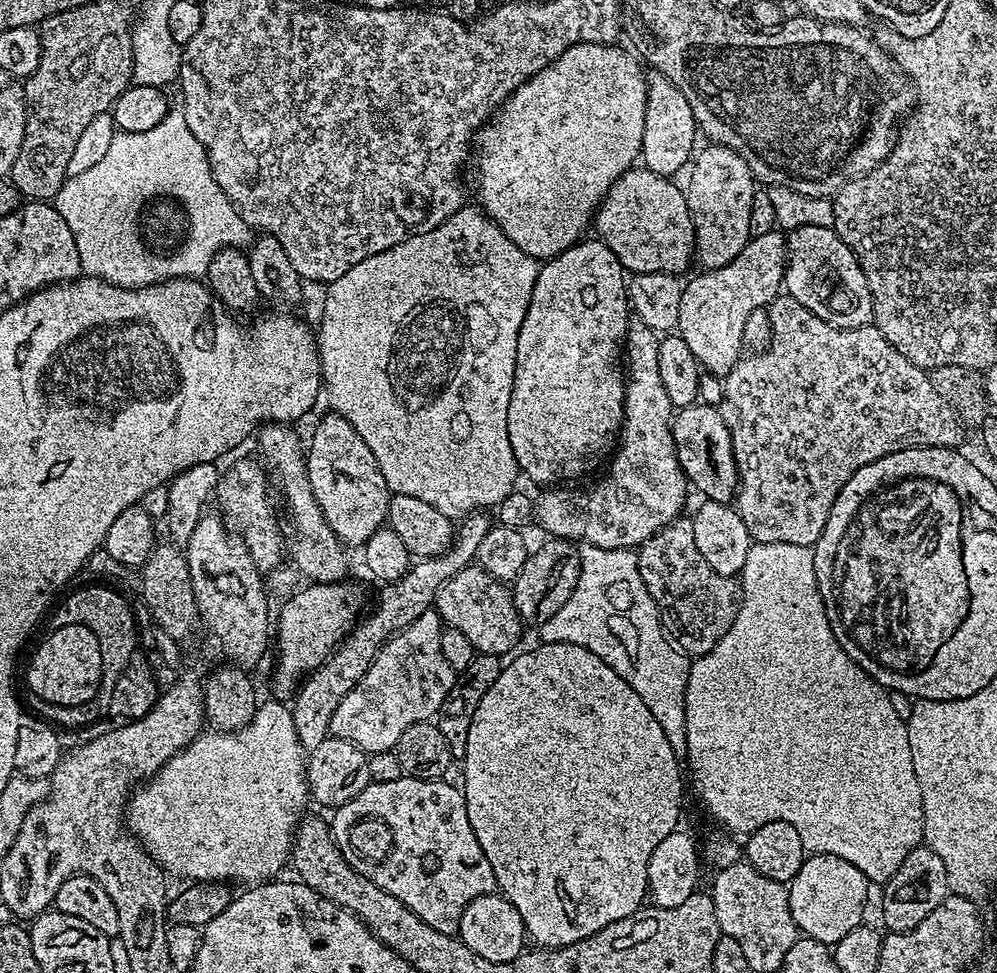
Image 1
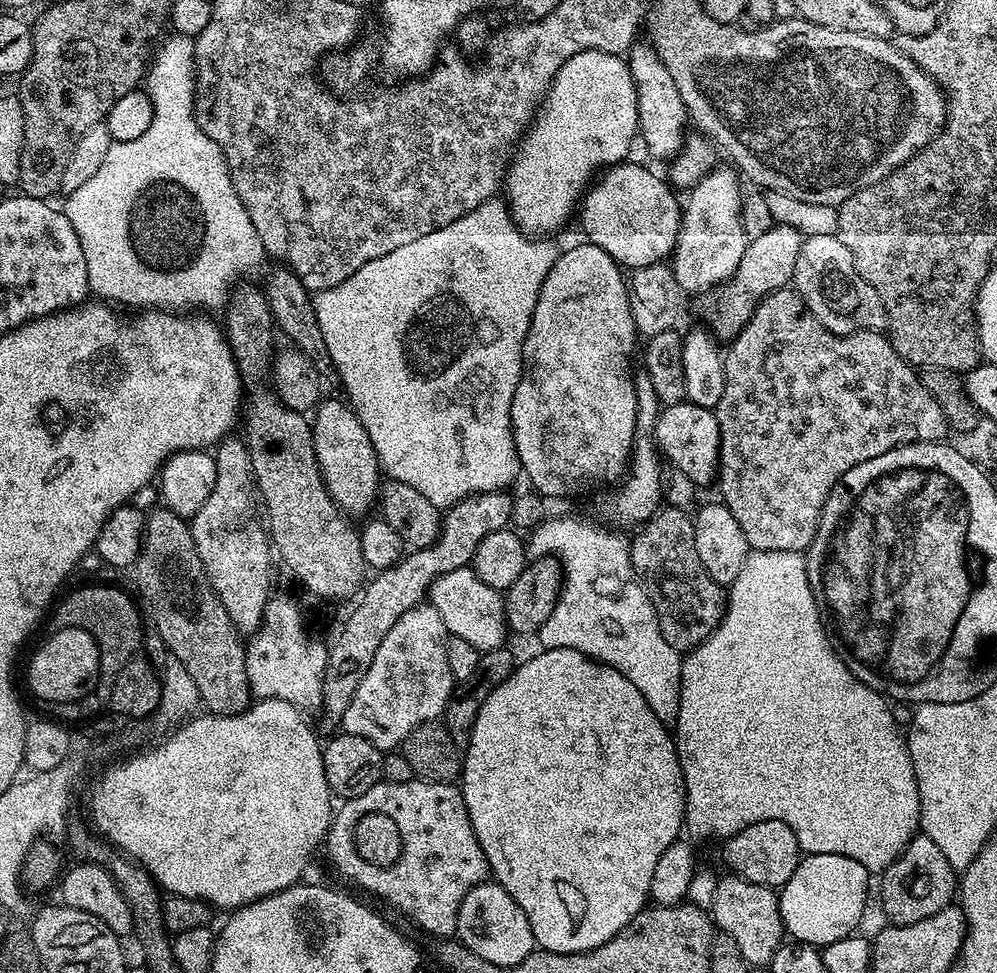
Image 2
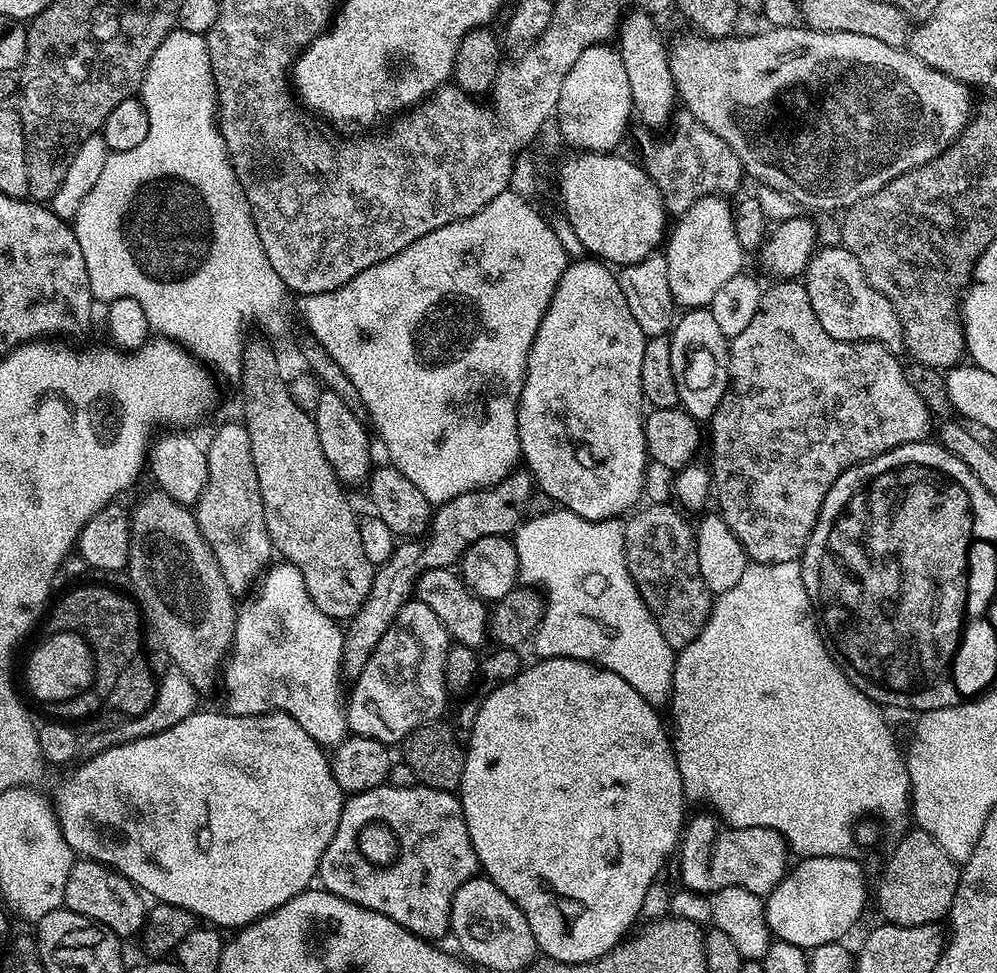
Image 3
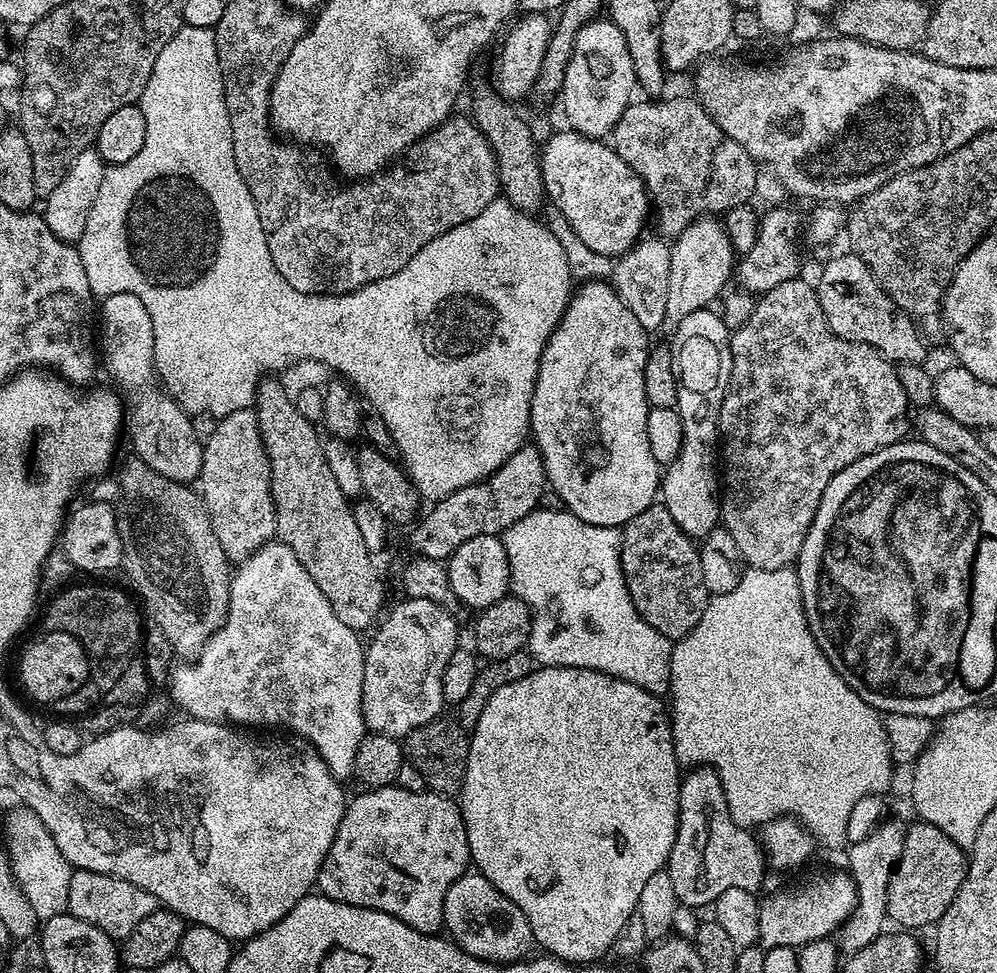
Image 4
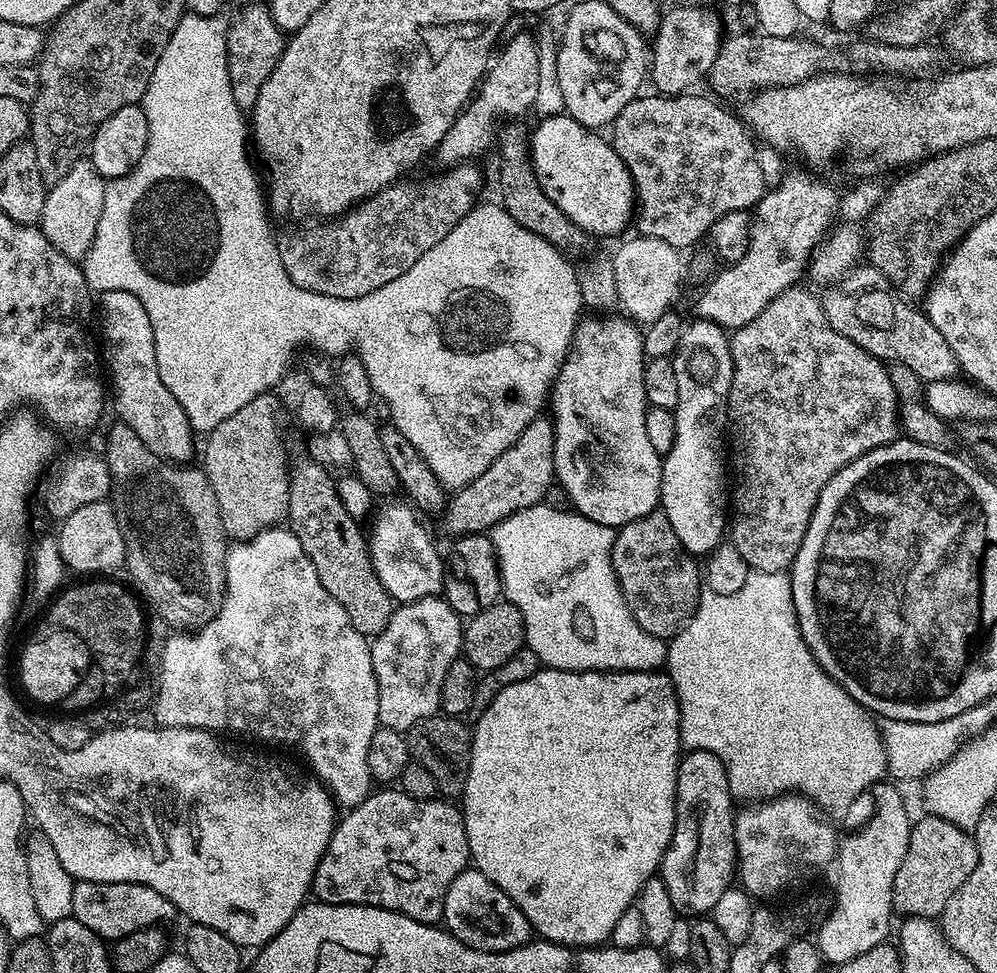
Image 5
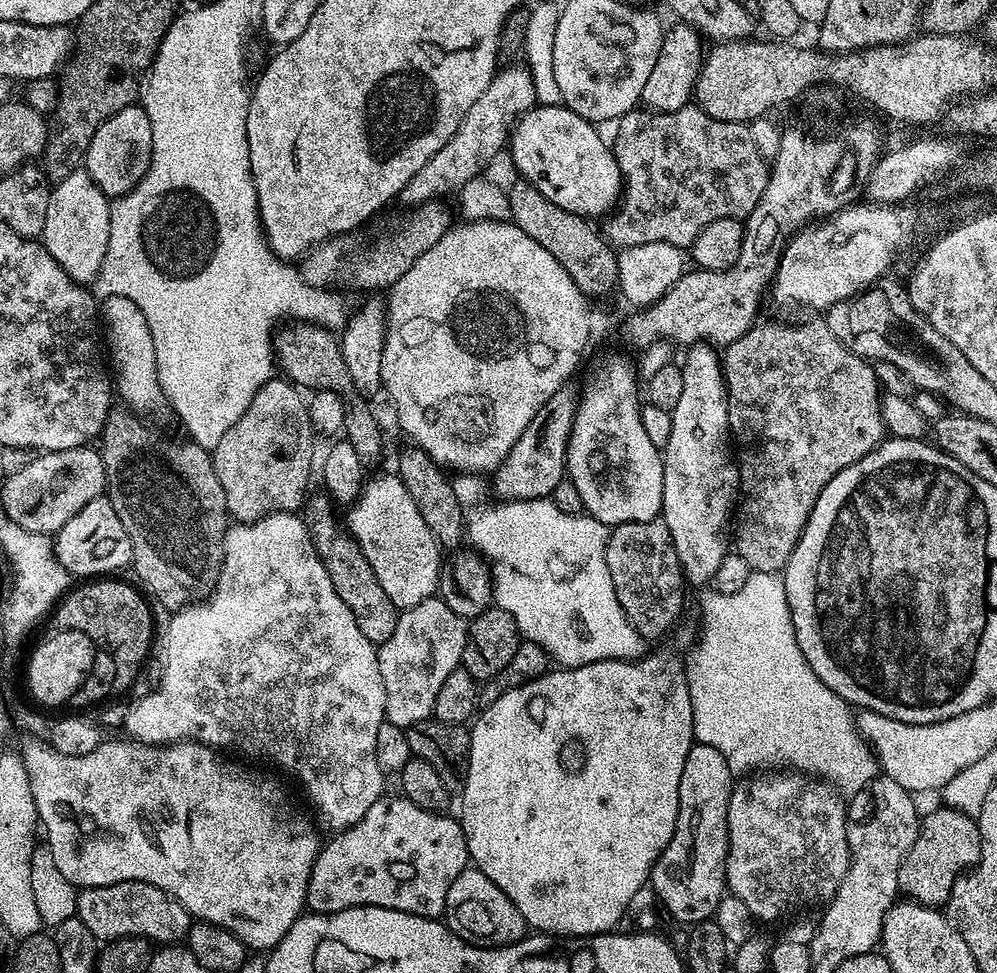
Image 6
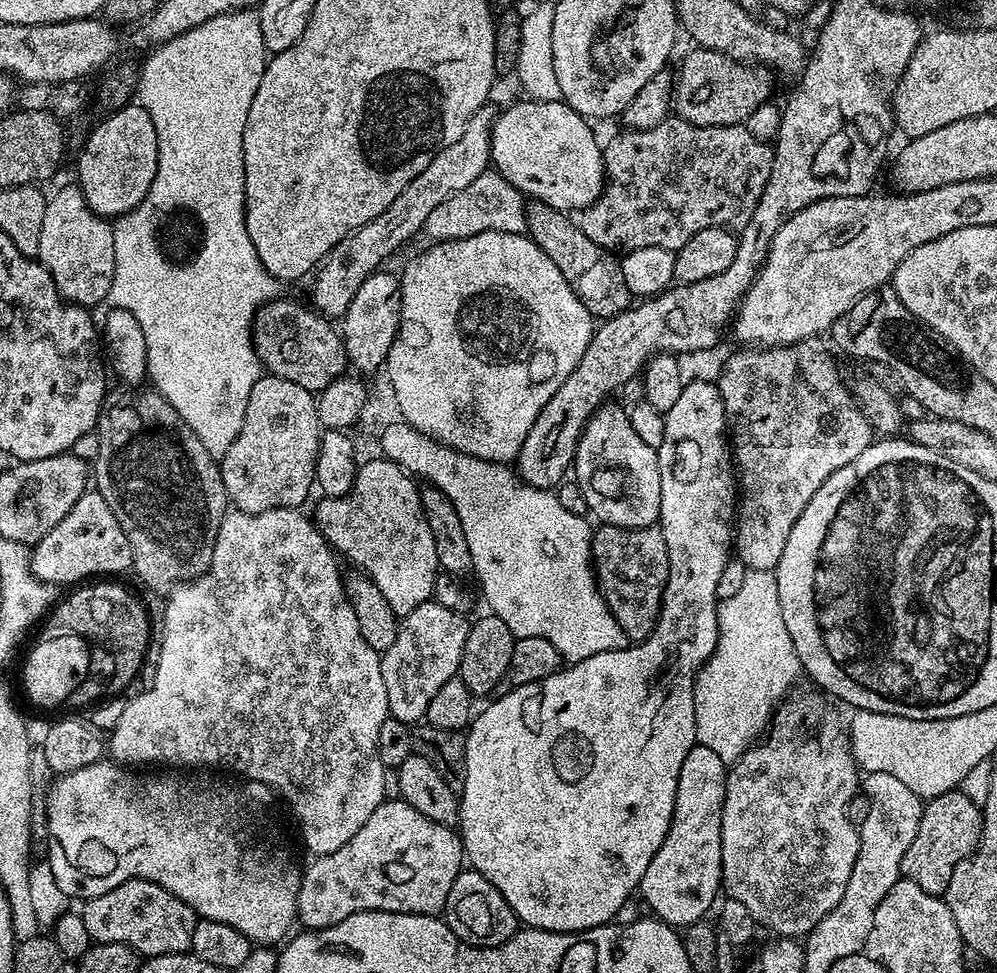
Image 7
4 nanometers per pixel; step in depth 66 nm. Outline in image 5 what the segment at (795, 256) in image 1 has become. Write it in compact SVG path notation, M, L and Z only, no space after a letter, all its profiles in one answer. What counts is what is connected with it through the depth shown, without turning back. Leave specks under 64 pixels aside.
M857 266L825 292L828 293L823 293L822 303L830 326L838 330L838 334L850 338L850 342L862 346L862 350L885 362L905 364L921 382L951 380L957 375L954 350L950 350L946 338L938 334L921 309L919 312L908 305L911 303L888 283L877 268Z

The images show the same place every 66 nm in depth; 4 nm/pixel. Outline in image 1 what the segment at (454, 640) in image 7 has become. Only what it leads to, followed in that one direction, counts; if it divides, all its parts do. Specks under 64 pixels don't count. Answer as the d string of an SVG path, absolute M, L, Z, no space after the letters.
M429 610L389 638L370 670L366 670L362 682L334 710L334 718L330 718L331 735L354 742L354 746L369 754L391 752L411 724L431 721L458 675L442 655L441 627L439 612Z

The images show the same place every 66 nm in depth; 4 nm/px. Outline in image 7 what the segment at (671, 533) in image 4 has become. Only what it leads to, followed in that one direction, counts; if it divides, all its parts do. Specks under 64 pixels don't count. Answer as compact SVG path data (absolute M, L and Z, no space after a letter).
M600 524L592 533L592 566L600 595L629 641L646 639L660 618L660 604L668 581L666 538L659 527L619 528Z

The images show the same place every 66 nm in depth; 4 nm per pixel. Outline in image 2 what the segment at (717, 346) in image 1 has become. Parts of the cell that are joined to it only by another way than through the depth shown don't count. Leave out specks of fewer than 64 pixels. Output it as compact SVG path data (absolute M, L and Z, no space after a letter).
M773 224L770 230L766 230L766 234L762 234L762 238L748 240L745 256L739 262L736 272L707 293L703 323L717 337L735 338L752 317L758 301L769 296L774 290L785 287L795 277L798 254L803 244L804 236L798 229L782 224Z

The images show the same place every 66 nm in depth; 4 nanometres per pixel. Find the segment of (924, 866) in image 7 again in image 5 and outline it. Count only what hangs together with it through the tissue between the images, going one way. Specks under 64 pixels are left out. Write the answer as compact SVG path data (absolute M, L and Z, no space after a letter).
M927 814L921 815L921 820L917 819L912 826L912 833L910 834L910 846L906 850L906 854L902 858L902 866L898 866L898 878L894 878L894 894L892 895L892 902L897 913L902 913L905 917L927 917L939 918L943 916L946 910L946 902L950 902L950 898L958 890L958 886L962 886L962 882L966 882L966 878L970 878L970 874L974 874L974 866L978 866L978 846L975 839L965 829L954 826L954 822L946 822L937 816L930 816Z

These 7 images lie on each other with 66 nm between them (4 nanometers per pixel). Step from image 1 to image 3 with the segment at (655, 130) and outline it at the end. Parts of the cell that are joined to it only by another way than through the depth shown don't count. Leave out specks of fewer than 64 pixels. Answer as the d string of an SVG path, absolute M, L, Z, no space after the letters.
M632 10L621 19L618 29L618 51L622 66L626 66L626 78L630 78L630 94L635 115L648 128L667 129L678 108L676 83L670 70L669 45L656 25L657 17L647 10Z

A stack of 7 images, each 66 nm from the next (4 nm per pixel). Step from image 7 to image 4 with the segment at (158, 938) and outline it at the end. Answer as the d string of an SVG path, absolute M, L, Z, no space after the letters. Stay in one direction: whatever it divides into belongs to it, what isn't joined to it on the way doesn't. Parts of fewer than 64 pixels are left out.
M77 868L70 878L67 915L82 918L82 922L90 922L90 926L98 926L98 930L117 942L123 942L134 930L134 926L146 918L146 914L154 914L157 906L154 894L142 890L142 886L134 886L134 882L126 882L110 874Z

